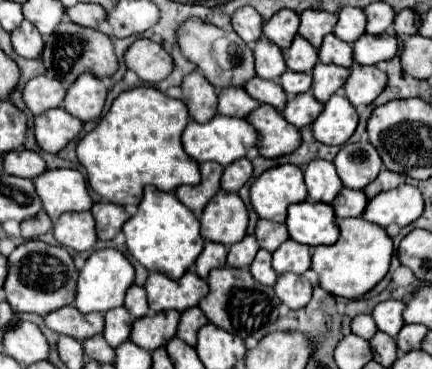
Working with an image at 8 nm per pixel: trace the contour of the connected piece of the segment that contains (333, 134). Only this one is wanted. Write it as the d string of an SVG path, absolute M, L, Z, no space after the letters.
M339 90L335 92L329 102L325 102L321 114L311 124L315 140L327 146L341 146L345 144L357 128L357 112L345 94Z

